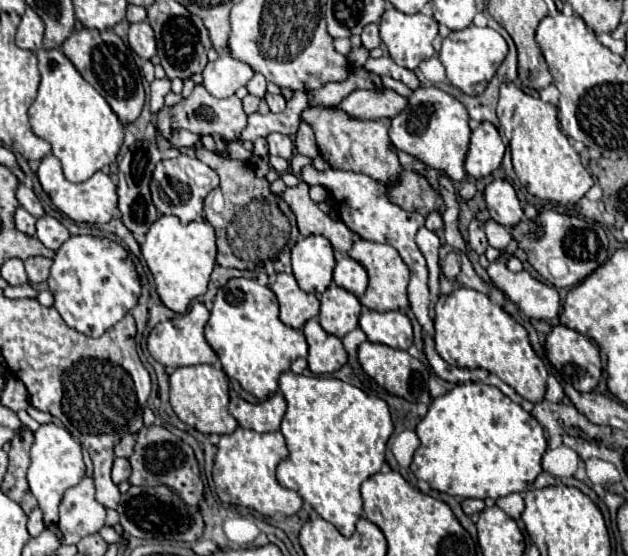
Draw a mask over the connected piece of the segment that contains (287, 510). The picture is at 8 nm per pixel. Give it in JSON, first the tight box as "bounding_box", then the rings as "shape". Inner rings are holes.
{"bounding_box":[214,427,302,517],"shape":[[[238,427],[230,435],[222,435],[218,443],[218,453],[214,461],[214,485],[222,503],[240,505],[254,509],[266,517],[282,513],[286,517],[296,515],[302,509],[302,499],[296,491],[284,489],[276,481],[276,467],[280,461],[288,459],[288,447],[280,431],[276,433],[256,433]]]}

